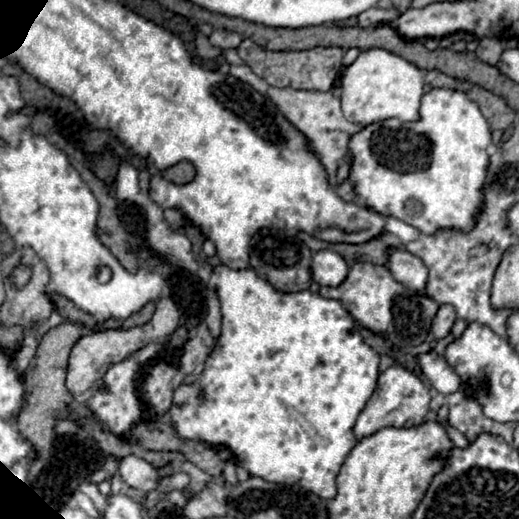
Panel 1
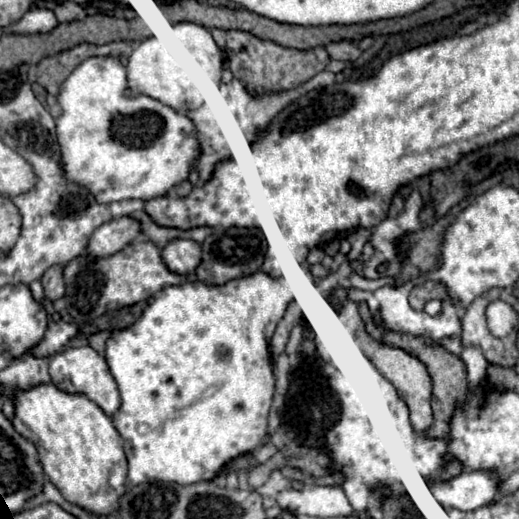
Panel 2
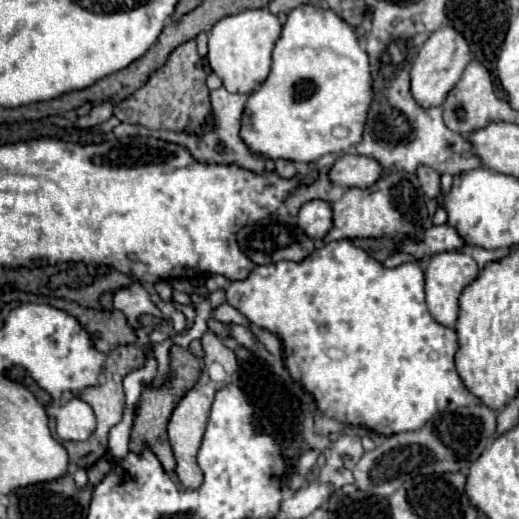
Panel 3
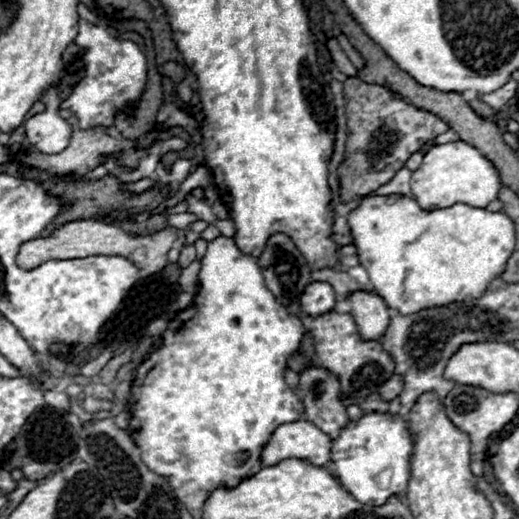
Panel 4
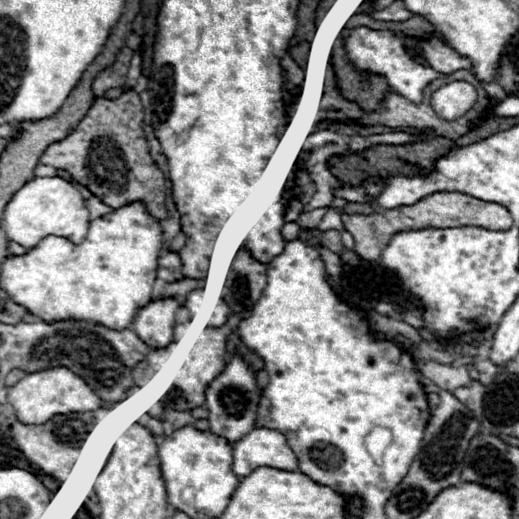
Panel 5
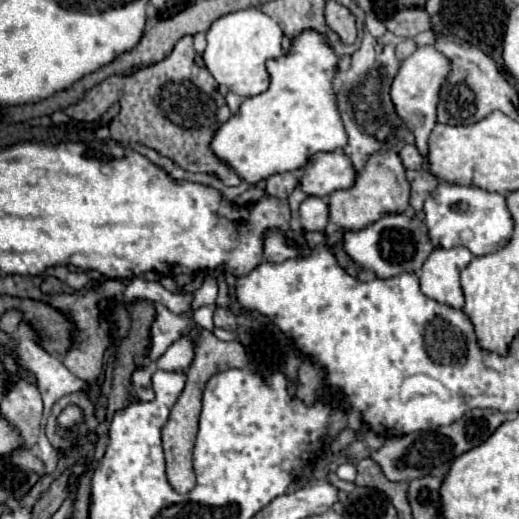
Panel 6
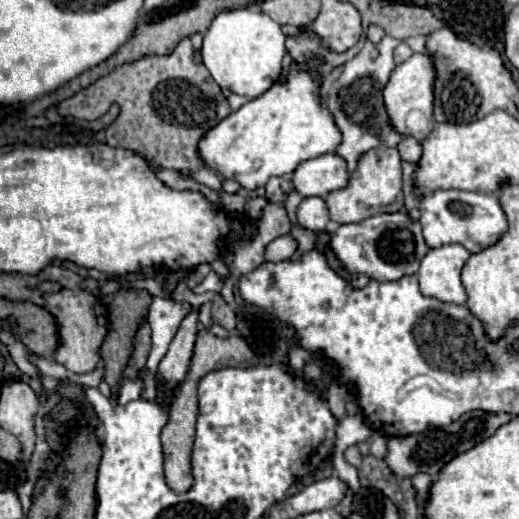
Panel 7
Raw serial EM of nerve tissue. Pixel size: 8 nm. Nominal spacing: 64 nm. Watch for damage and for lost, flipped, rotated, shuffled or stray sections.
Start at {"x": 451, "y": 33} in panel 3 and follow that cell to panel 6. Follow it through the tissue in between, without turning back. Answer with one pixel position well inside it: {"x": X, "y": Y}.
{"x": 415, "y": 92}

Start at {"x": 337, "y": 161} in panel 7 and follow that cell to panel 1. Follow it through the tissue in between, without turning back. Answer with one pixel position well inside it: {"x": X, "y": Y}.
{"x": 410, "y": 271}

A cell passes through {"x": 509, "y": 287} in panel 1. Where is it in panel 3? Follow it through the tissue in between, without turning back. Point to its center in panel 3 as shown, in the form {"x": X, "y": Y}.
{"x": 472, "y": 104}

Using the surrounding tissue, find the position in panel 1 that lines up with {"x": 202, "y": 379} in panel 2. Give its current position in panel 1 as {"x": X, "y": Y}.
{"x": 283, "y": 382}

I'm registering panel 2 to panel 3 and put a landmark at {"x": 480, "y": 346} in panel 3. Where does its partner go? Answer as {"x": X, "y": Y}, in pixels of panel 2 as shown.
{"x": 91, "y": 440}

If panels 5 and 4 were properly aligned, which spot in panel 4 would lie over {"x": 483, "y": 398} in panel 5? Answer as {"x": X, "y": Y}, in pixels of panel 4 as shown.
{"x": 75, "y": 430}

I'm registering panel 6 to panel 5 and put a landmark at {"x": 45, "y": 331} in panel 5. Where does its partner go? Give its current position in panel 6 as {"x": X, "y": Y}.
{"x": 363, "y": 70}

